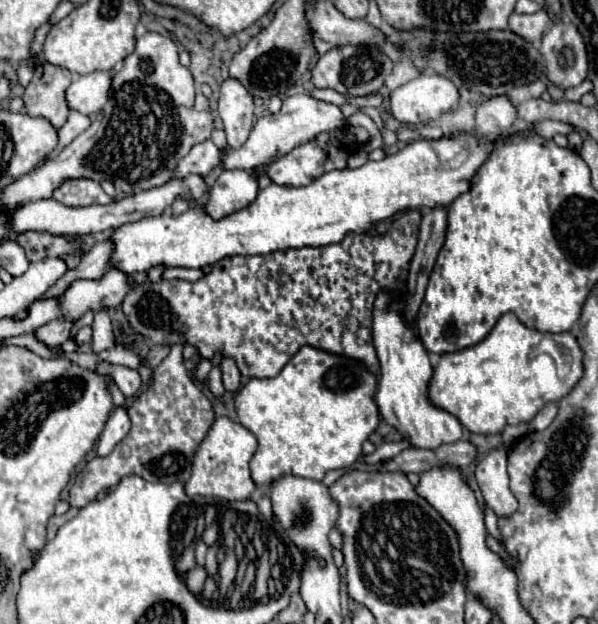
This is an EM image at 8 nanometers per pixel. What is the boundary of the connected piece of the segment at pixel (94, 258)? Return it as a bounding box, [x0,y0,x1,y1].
[43,240,115,298]

